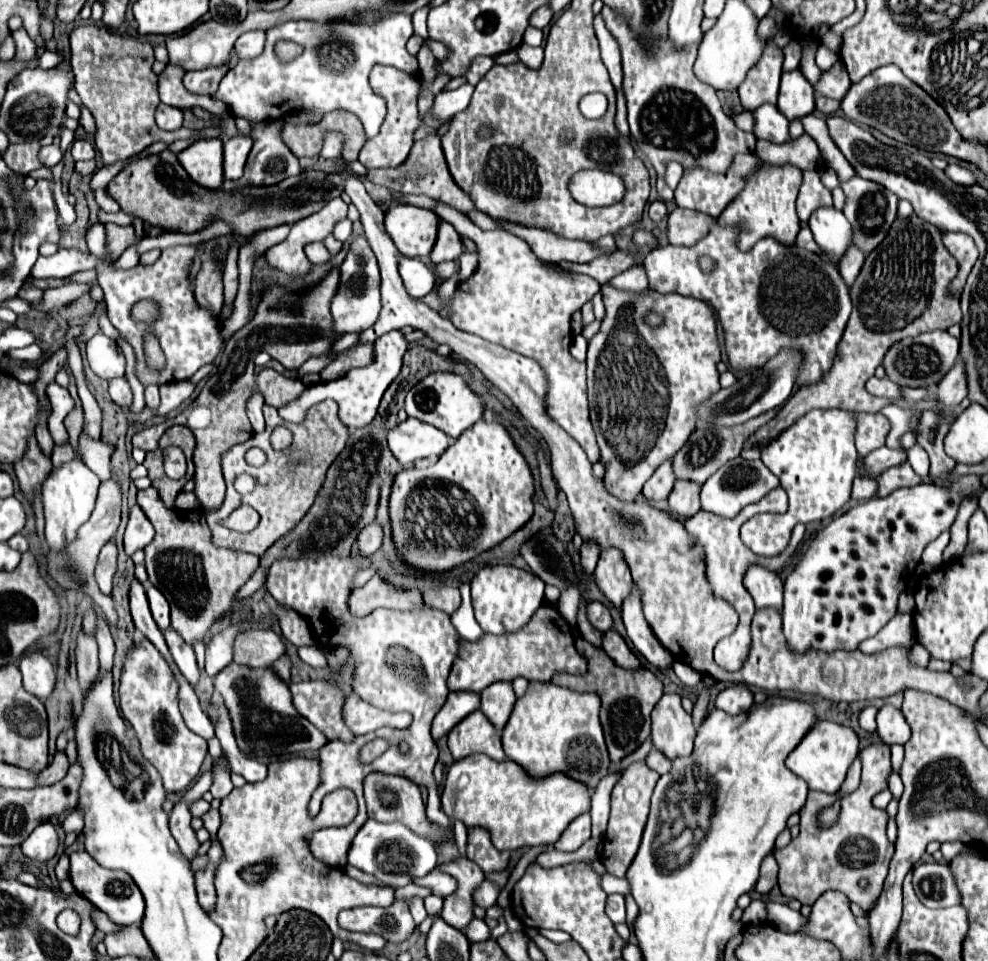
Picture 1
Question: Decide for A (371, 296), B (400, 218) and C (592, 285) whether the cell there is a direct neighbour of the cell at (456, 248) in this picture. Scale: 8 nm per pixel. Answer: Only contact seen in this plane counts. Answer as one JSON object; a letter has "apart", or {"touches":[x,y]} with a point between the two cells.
{"A":"apart","B":{"touches":[436,238]},"C":{"touches":[452,227]}}

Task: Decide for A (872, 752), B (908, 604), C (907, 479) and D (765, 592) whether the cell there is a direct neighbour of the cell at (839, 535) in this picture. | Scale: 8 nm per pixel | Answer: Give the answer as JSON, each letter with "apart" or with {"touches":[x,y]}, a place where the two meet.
{"A":"apart","B":{"touches":[897,600]},"C":{"touches":[902,487]},"D":{"touches":[783,597]}}

